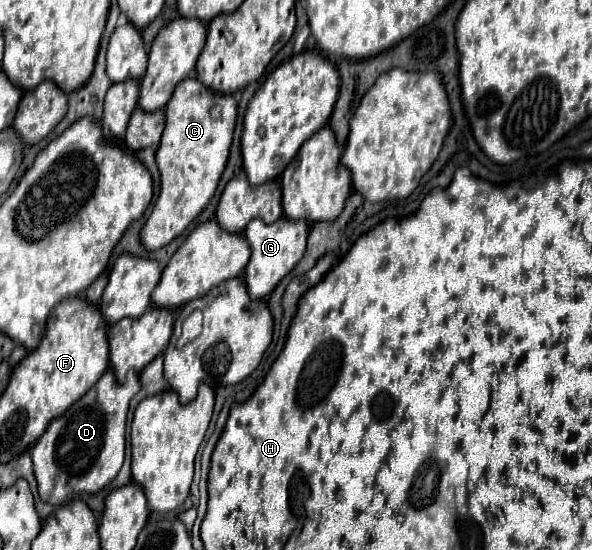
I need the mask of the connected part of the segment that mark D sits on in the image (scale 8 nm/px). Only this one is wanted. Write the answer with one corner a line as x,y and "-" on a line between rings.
106,371
78,403
74,403
62,417
48,425
46,433
32,449
38,493
44,503
60,505
74,493
96,495
118,475
126,447
124,435
128,403
138,393
138,389
138,373
130,371
126,381
118,383
114,373

